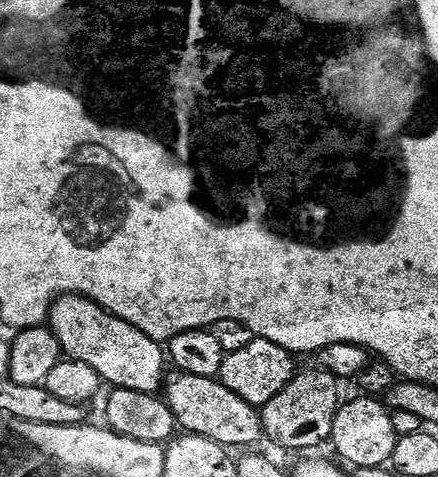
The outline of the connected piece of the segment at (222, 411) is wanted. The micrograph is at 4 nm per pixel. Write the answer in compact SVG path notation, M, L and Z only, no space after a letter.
M176 373L173 376L173 379L171 376L166 383L166 391L168 387L166 402L174 413L176 426L181 432L200 435L227 449L255 448L252 446L262 439L260 413L257 408L242 401L238 393L230 393L230 389L226 389L226 385L222 385L219 378L207 379L183 373Z

